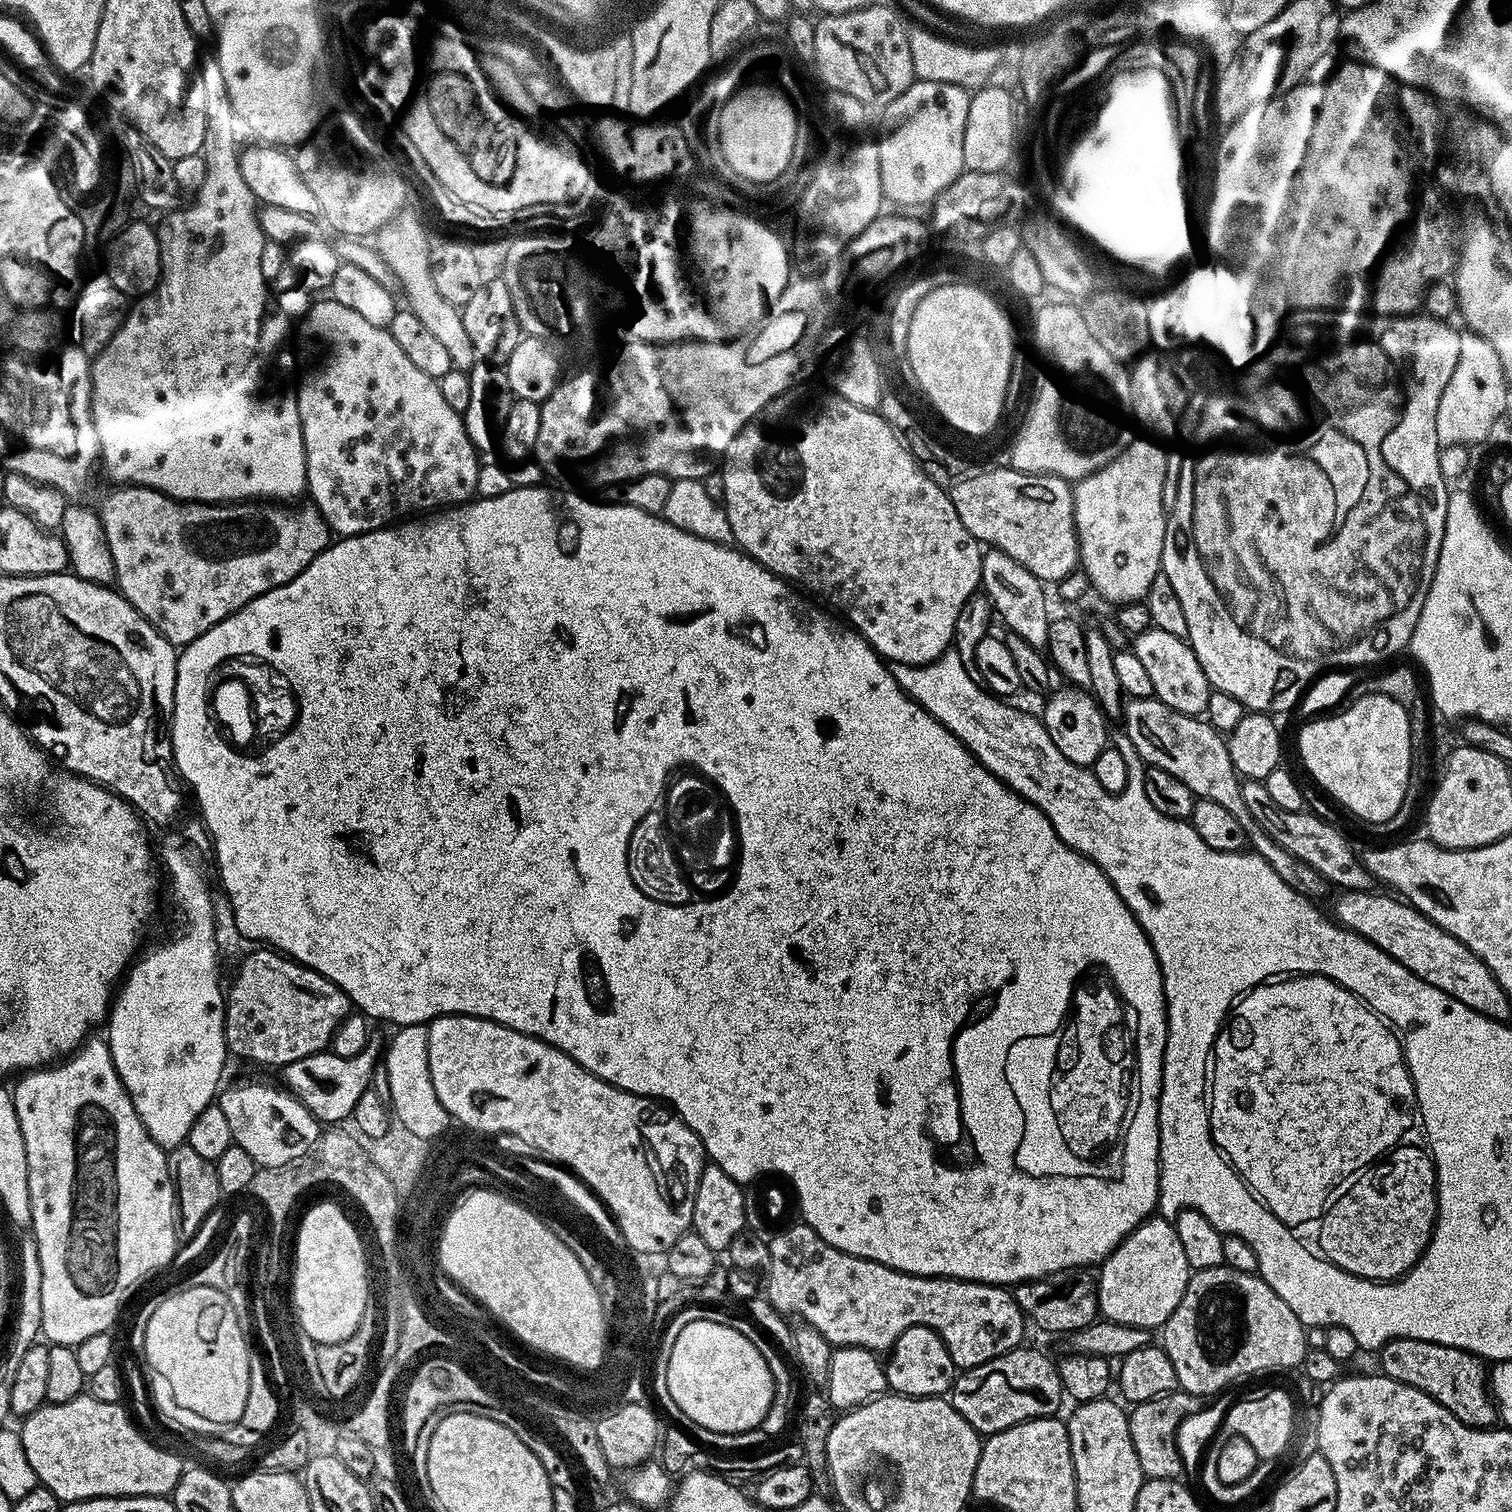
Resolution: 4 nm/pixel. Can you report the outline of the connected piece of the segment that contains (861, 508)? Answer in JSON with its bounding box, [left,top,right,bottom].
[719,390,982,665]

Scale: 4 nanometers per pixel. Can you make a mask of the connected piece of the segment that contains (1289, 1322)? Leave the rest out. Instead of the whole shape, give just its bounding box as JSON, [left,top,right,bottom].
[1162,1266,1310,1398]

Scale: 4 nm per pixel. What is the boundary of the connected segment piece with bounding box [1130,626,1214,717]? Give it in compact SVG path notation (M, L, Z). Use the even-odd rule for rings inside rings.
M1148 626L1145 632L1137 634L1133 644L1131 641L1130 650L1148 671L1153 697L1182 714L1203 717L1207 713L1210 694L1214 689L1185 637L1166 634L1166 630Z

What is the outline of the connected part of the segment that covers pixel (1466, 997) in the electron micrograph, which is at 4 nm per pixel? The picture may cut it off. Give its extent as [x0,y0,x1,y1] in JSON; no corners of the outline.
[1334,890,1510,1021]

